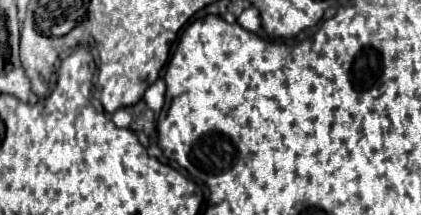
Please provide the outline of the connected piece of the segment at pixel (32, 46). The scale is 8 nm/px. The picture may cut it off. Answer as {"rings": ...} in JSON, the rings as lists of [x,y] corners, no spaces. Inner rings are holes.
{"rings":[[[26,23],[22,29],[20,59],[32,83],[32,91],[38,95],[38,99],[46,97],[50,91],[50,79],[54,75],[58,53],[52,47],[52,39],[36,31],[34,23]]]}

